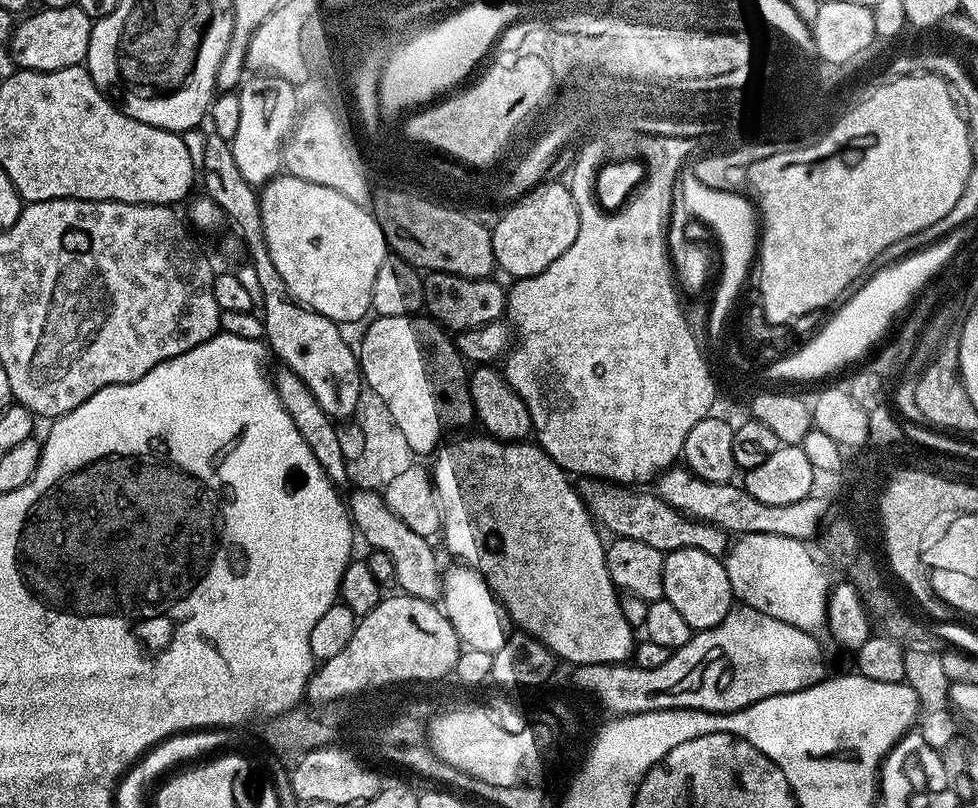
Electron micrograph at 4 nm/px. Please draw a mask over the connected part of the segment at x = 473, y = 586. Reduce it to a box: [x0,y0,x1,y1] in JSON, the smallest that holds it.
[442,566,510,652]

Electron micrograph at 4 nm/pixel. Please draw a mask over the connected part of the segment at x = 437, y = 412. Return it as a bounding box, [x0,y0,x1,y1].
[358,315,473,453]

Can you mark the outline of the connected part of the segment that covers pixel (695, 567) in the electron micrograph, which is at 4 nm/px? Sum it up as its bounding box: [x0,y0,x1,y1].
[663,548,734,630]

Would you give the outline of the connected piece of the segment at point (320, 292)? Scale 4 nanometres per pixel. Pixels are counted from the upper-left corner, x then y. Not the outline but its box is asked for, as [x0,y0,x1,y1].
[258,174,390,326]

